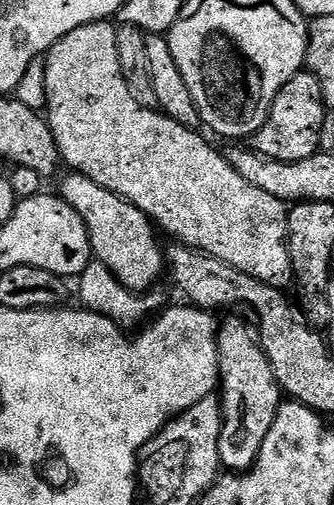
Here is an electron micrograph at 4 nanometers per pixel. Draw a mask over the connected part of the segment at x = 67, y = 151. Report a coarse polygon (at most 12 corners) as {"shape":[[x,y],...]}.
{"shape":[[116,26],[45,55],[62,164],[270,289],[288,206],[148,107]]}

